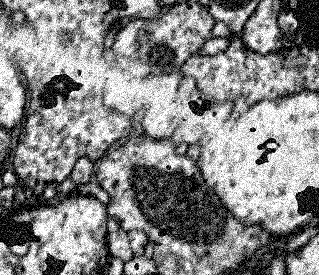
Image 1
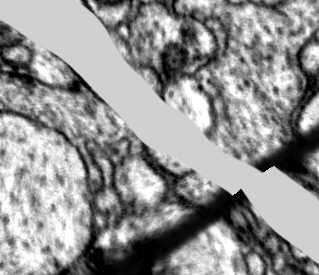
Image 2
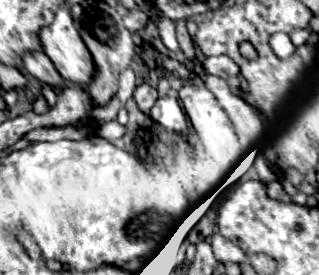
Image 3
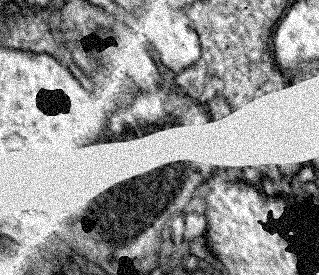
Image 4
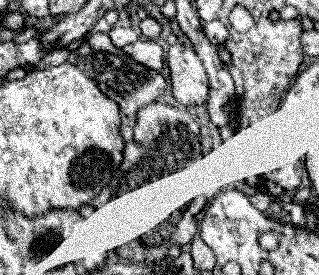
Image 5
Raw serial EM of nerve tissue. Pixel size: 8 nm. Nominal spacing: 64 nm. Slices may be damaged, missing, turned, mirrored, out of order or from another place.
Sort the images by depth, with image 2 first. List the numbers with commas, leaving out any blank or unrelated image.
2, 1, 4, 3, 5

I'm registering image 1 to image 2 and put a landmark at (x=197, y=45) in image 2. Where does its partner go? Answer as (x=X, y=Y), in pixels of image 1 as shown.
(x=134, y=45)

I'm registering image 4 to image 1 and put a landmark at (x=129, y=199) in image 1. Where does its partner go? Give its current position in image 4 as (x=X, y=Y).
(x=185, y=186)

